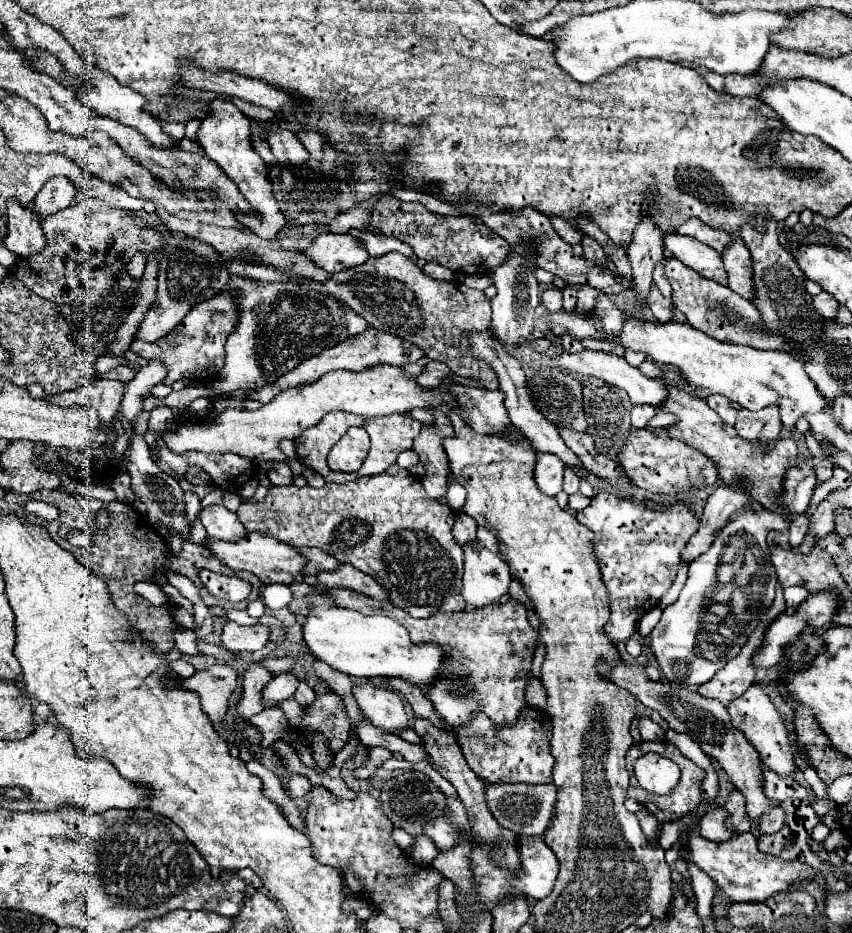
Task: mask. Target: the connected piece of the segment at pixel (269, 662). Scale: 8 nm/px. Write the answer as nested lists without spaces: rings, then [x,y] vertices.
[[[265,659],[261,661],[261,665],[265,665],[273,675],[279,675],[283,671],[289,671],[293,667],[291,659]]]

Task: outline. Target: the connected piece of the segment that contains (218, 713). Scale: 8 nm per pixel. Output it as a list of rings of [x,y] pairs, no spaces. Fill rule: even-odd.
[[[213,665],[193,677],[181,677],[181,687],[195,691],[203,699],[203,711],[213,723],[221,723],[229,697],[237,687],[239,673],[231,665]]]

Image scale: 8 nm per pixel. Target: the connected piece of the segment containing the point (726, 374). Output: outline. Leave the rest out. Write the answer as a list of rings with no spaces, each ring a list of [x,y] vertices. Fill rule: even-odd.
[[[579,309],[571,311],[555,311],[547,313],[543,319],[549,327],[561,325],[567,329],[567,333],[573,339],[597,339],[597,341],[609,341],[611,345],[621,345],[623,349],[641,351],[647,357],[651,357],[659,365],[671,365],[679,367],[677,371],[685,379],[683,389],[687,393],[707,397],[711,393],[721,393],[733,403],[739,403],[745,409],[759,411],[767,405],[779,405],[781,409],[781,421],[785,427],[793,427],[795,421],[805,413],[817,413],[825,407],[825,399],[821,399],[819,391],[815,391],[815,383],[811,383],[809,375],[803,369],[803,363],[799,363],[791,353],[783,351],[759,351],[753,347],[733,345],[733,343],[719,343],[717,339],[711,339],[709,335],[703,335],[703,331],[695,331],[695,327],[687,323],[655,323],[645,321],[637,317],[625,315],[621,335],[613,337],[599,331],[595,327],[595,321],[601,321],[601,315],[597,311],[581,313]]]

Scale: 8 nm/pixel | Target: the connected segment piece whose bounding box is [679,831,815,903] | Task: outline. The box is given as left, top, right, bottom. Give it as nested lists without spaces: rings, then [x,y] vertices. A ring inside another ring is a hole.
[[[691,831],[687,833],[687,847],[681,845],[679,849],[679,857],[703,869],[715,883],[719,883],[719,887],[725,891],[725,895],[733,903],[735,901],[765,901],[773,893],[785,891],[799,877],[815,875],[815,871],[801,861],[785,861],[777,855],[759,851],[757,839],[751,833],[739,833],[737,837],[717,843],[717,841],[703,839],[697,831]]]

